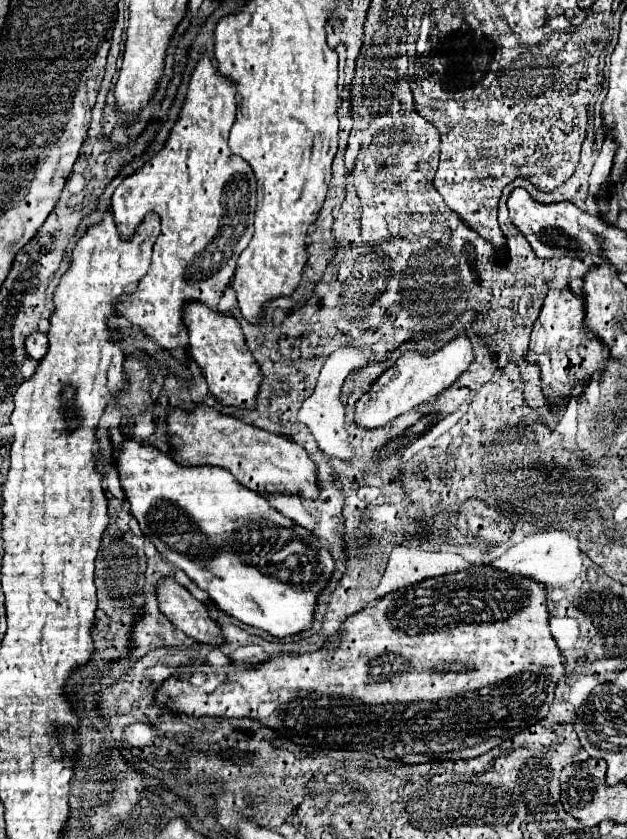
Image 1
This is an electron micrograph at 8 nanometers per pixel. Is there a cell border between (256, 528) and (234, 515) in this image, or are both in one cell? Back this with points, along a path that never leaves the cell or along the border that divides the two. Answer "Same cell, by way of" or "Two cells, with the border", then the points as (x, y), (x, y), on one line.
Same cell, by way of (246, 516)

